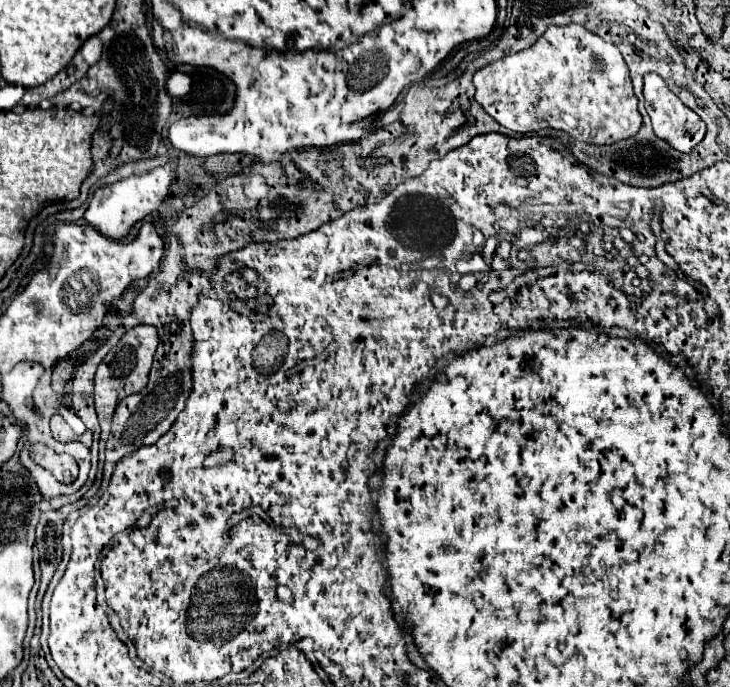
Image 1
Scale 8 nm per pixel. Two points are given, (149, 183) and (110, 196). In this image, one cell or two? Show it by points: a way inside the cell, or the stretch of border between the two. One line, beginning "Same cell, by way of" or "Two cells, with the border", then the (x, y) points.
Same cell, by way of (130, 198)

